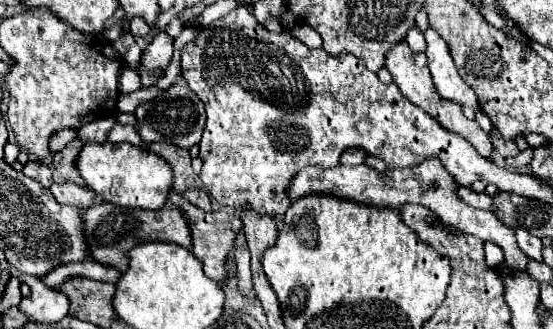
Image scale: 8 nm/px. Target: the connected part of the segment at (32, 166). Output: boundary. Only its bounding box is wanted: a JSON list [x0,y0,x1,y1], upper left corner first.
[23,159,52,189]

